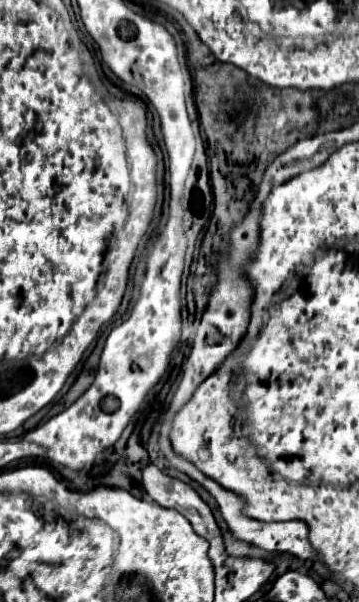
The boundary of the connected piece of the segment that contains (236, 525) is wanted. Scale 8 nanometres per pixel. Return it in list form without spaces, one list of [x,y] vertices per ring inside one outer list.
[[[203,476],[199,480],[199,484],[215,498],[215,502],[221,508],[223,520],[229,526],[229,532],[233,534],[233,538],[247,542],[251,546],[257,546],[261,550],[267,552],[289,552],[297,558],[311,558],[311,548],[307,548],[307,524],[299,524],[299,520],[291,520],[291,522],[275,522],[275,524],[259,524],[259,520],[247,520],[247,516],[243,516],[243,500],[239,500],[237,496],[231,496],[231,492],[227,492],[225,488],[219,488],[219,484],[215,484],[213,480],[207,480],[207,476]]]

